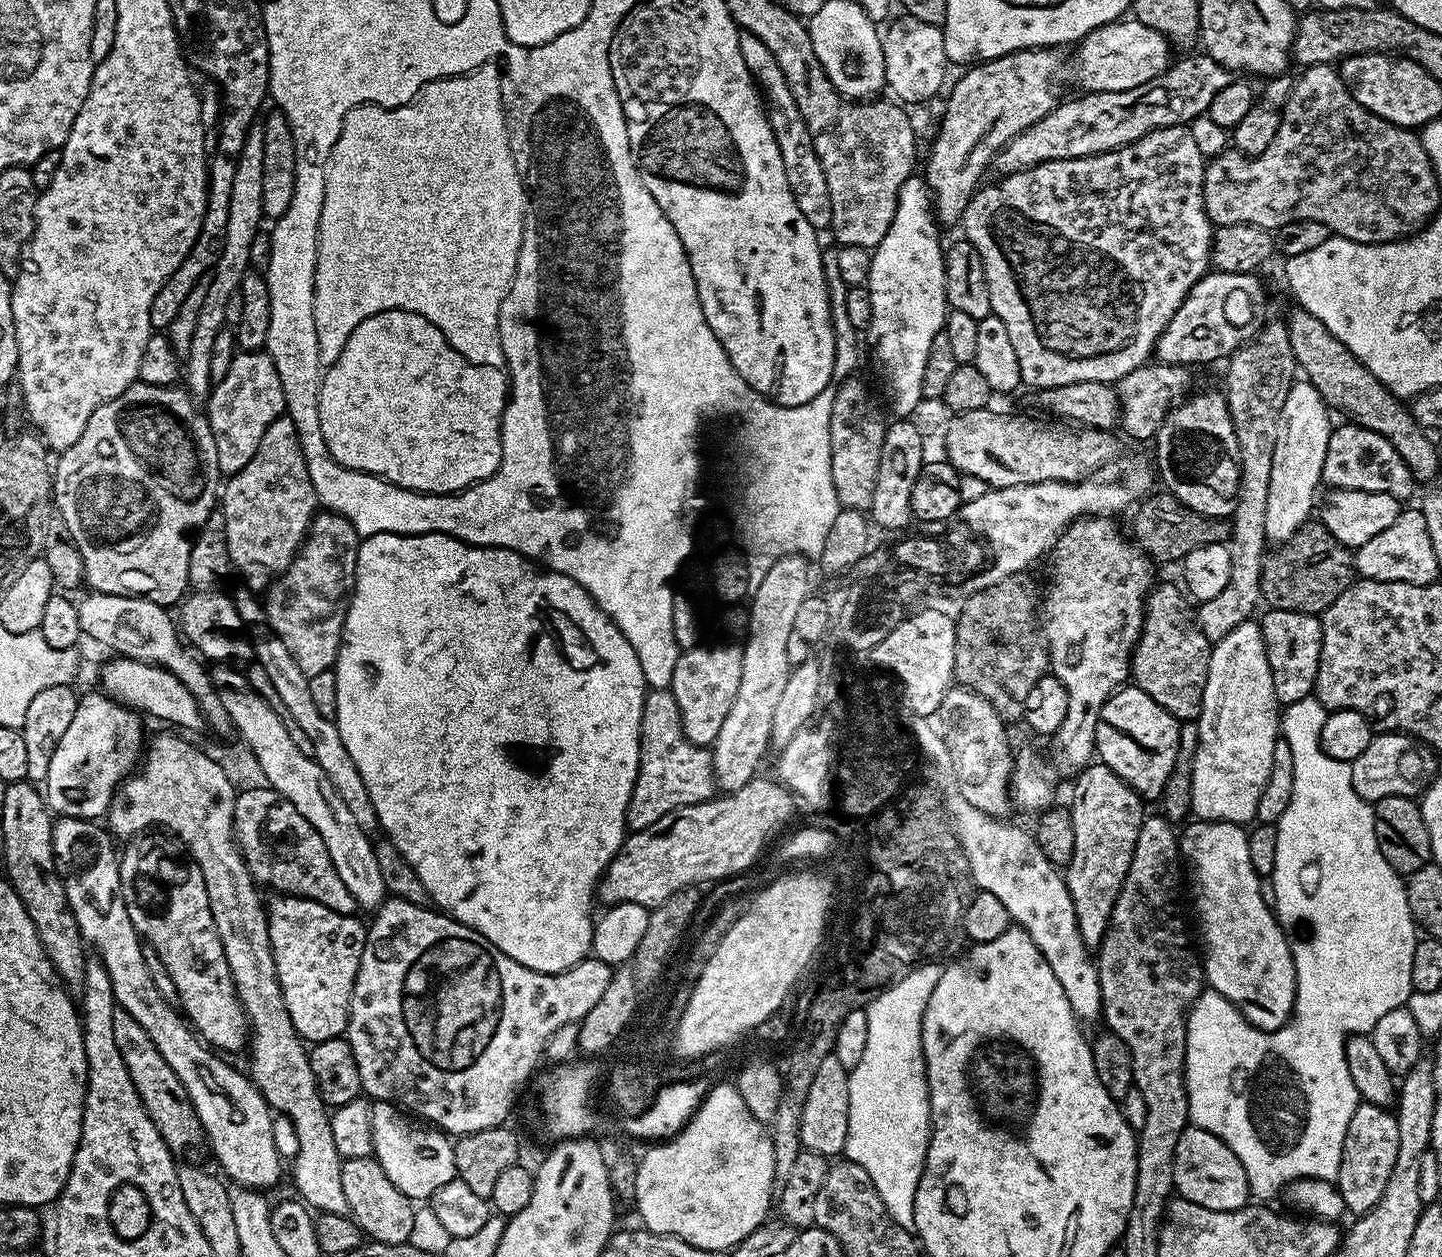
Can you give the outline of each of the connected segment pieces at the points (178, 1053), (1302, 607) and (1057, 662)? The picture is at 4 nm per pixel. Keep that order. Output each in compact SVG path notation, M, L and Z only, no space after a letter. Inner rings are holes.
M61 816L52 826L56 869L64 883L70 910L74 910L78 930L84 935L84 943L106 966L106 974L110 974L110 982L114 986L116 1007L126 1010L126 1014L130 1014L130 1018L134 1018L134 1022L138 1022L138 1026L142 1026L142 1030L150 1034L150 1042L154 1042L158 1054L162 1054L162 1058L166 1058L166 1063L170 1065L170 1070L178 1074L178 1082L186 1086L186 1094L204 1127L207 1147L212 1147L212 1152L220 1163L219 1171L237 1185L253 1190L268 1190L271 1184L280 1180L280 1152L276 1149L276 1132L272 1129L274 1113L251 1079L245 1073L243 1076L238 1069L231 1068L224 1061L227 1059L223 1055L213 1051L193 1031L187 1019L174 1007L173 1001L164 996L158 986L154 986L154 978L150 978L150 970L146 967L142 937L136 931L134 922L130 922L130 914L120 892L120 861L117 849L112 849L113 837L98 825L99 823L82 818Z
M1309 522L1298 529L1264 558L1260 595L1269 609L1294 610L1311 616L1322 614L1354 583L1354 552L1319 522Z
M1081 516L1078 520L1073 520L1067 528L1061 532L1059 538L1050 549L1052 556L1052 565L1048 568L1048 593L1044 596L1044 624L1042 620L1042 639L1048 650L1048 663L1050 665L1051 675L1056 676L1062 682L1066 690L1068 699L1068 713L1062 718L1062 726L1054 733L1052 744L1052 768L1060 776L1069 776L1075 778L1080 775L1083 768L1093 763L1096 756L1096 727L1100 711L1105 702L1112 697L1121 688L1125 687L1130 680L1130 669L1132 666L1132 652L1140 640L1140 631L1144 628L1144 610L1148 593L1154 587L1154 581L1157 579L1154 567L1154 561L1151 556L1147 556L1144 549L1136 543L1135 539L1129 538L1122 529L1116 525L1117 521L1111 516Z

